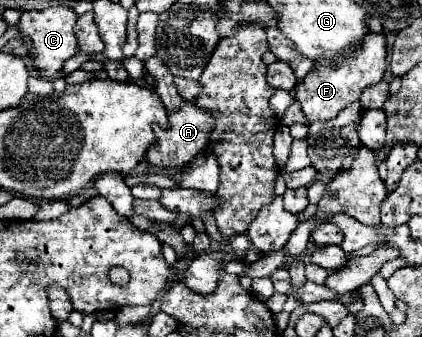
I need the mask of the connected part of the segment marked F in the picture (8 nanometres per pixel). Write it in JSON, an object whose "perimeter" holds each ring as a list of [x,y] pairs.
{"perimeter":[[[369,32],[369,38],[365,38],[365,42],[361,42],[359,50],[349,54],[349,58],[341,58],[341,62],[337,62],[337,66],[329,66],[327,62],[317,62],[317,66],[309,72],[309,78],[297,82],[295,98],[301,102],[301,110],[309,124],[329,122],[329,120],[335,120],[337,114],[345,106],[355,102],[367,86],[381,82],[385,68],[387,68],[385,36]]]}

